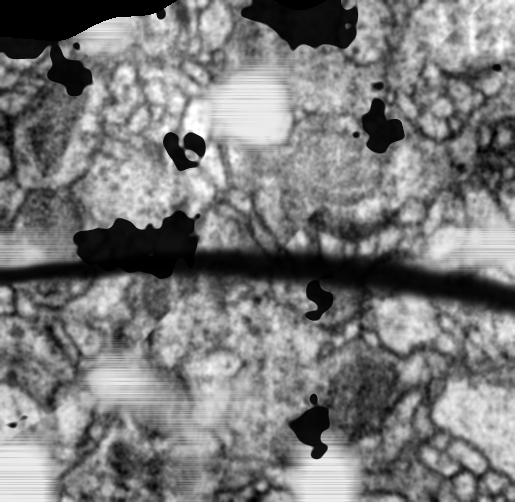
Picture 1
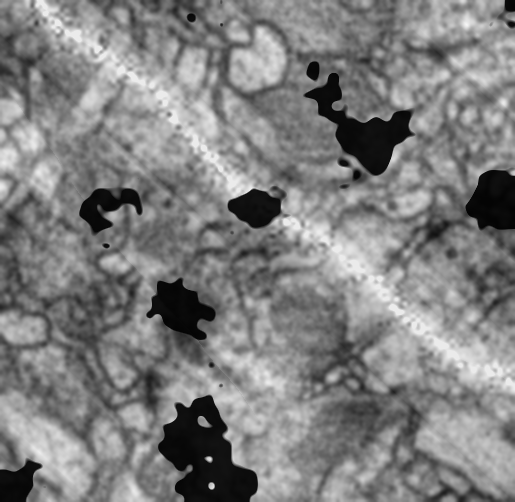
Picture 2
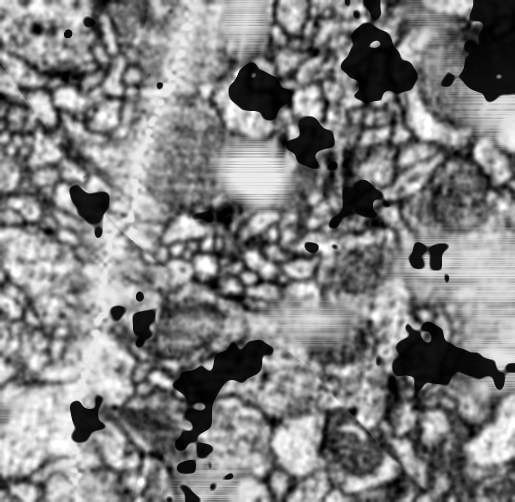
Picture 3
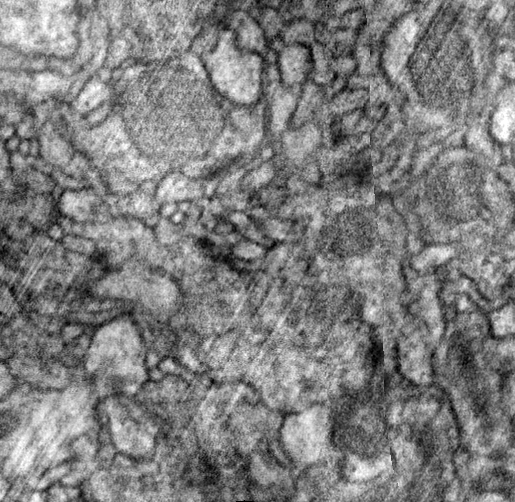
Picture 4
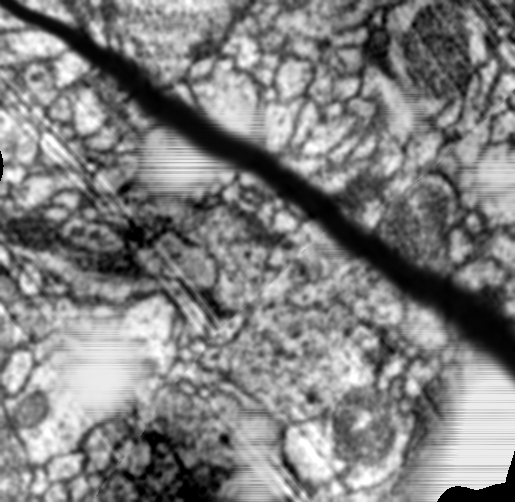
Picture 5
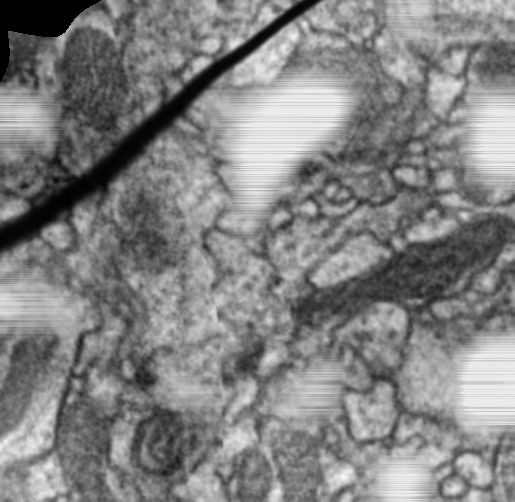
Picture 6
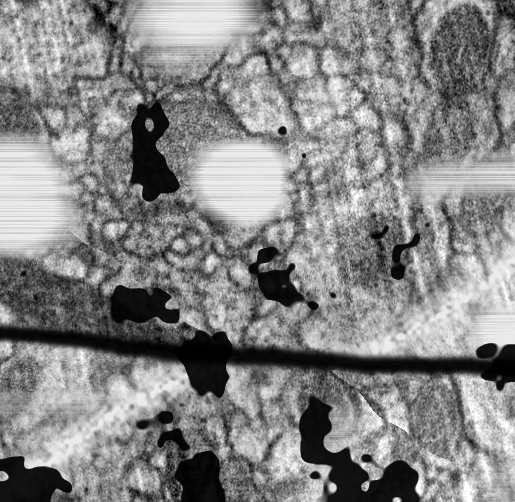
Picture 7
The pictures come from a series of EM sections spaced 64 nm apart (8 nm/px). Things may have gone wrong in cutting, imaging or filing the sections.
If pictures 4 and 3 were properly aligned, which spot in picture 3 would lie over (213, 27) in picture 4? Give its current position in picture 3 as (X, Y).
(224, 64)

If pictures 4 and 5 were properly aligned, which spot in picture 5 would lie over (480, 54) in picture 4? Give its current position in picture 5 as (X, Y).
(476, 46)

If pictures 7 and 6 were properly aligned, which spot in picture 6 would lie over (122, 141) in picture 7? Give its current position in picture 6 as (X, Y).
(395, 86)

